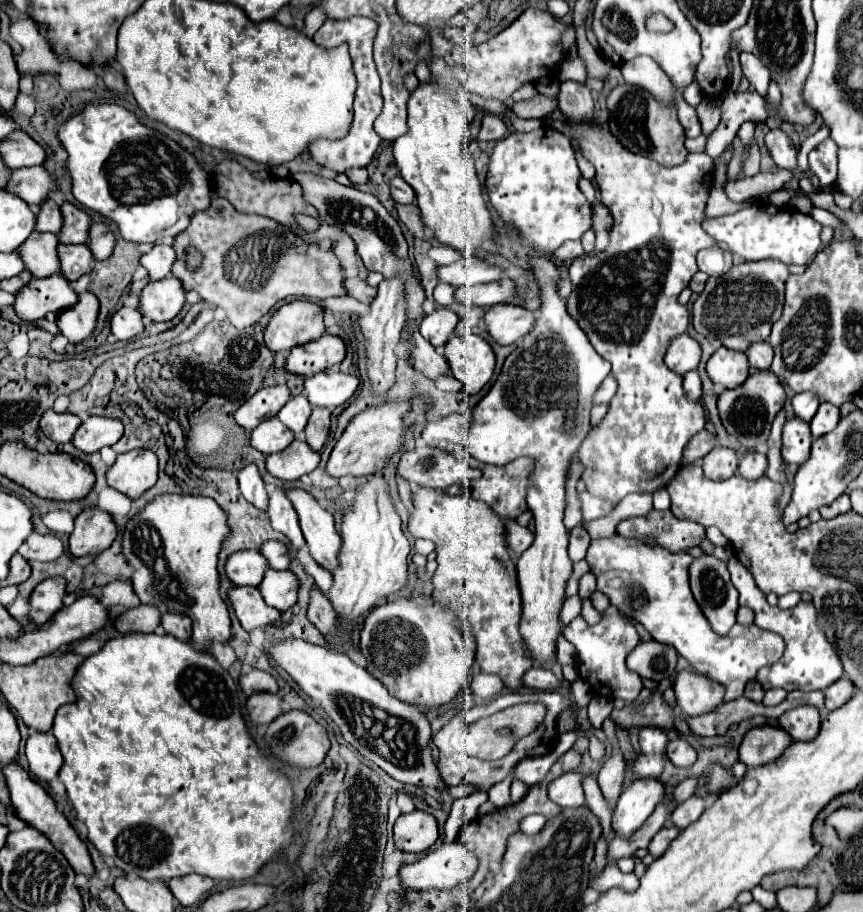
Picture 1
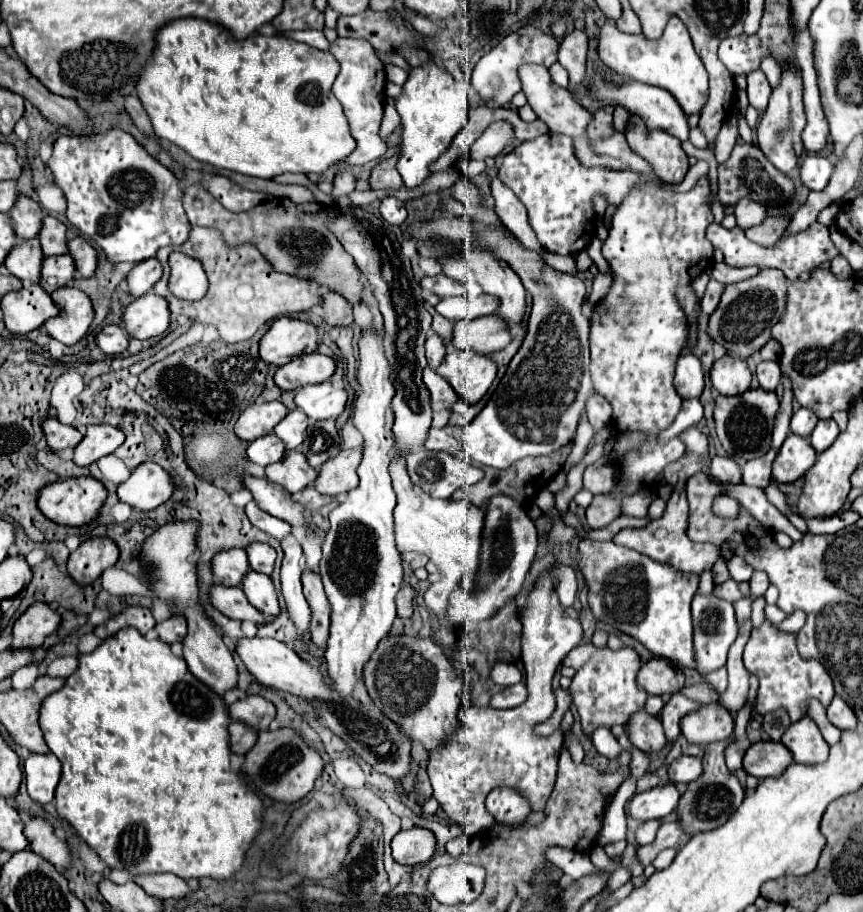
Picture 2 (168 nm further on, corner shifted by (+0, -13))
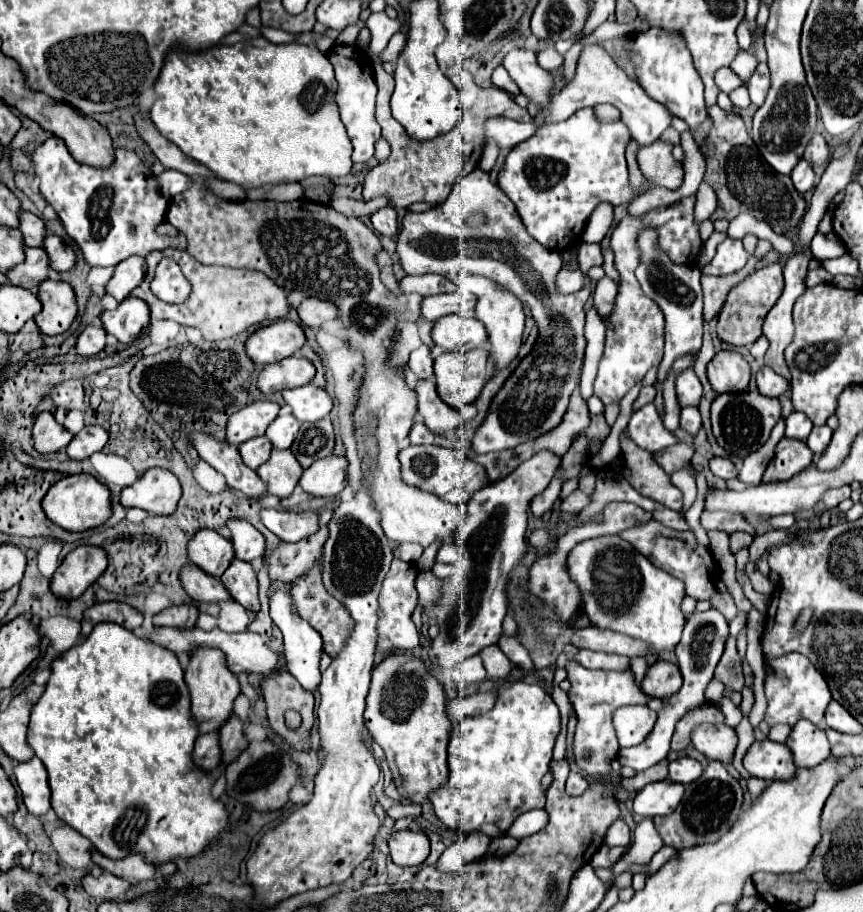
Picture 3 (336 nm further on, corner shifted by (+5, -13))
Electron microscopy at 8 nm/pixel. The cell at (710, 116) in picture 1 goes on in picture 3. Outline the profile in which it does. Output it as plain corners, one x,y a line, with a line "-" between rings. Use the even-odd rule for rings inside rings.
684,131
682,133
682,149
684,149
684,183
676,189
676,195
678,197
688,197
688,195
694,195
698,191
698,185
702,183
704,179
704,169
706,169
706,161
698,149
698,145
694,143
692,139
692,133
690,131

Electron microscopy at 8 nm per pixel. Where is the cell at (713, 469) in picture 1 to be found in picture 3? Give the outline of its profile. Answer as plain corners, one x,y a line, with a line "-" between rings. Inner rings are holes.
712,457
712,459
710,459
710,471
712,471
716,477
724,479
724,481
736,479
736,475
738,475
736,467
732,465
732,461
730,461
730,459
724,459
724,457

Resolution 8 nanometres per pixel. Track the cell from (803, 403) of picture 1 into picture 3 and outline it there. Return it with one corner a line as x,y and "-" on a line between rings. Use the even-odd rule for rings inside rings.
794,411
790,417
786,417
786,437
806,441
810,431
812,431
812,421
808,421
808,417
804,417
804,413

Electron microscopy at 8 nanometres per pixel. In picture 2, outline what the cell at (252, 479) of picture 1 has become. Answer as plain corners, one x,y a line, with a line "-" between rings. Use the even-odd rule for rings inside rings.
249,501
249,503
247,503
245,513
247,513
249,521
251,521
255,527
263,529
265,533
273,535
273,537
279,539
279,541
285,539
287,535
291,535
291,525
289,525
287,521
281,521
281,519
277,519
277,517
273,517
273,515
261,511
255,501

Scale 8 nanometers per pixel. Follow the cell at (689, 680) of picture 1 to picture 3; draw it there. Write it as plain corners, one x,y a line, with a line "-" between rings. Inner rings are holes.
700,723
692,731
692,745
708,759
722,761
724,765
728,765
732,761
736,743
738,743
736,731
732,727
728,727
726,723
720,723
720,725

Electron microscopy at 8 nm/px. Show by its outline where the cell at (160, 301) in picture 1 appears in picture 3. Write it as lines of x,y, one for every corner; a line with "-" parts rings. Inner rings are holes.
126,297
114,311
100,315
106,333
122,343
132,343
150,325
150,309
138,297

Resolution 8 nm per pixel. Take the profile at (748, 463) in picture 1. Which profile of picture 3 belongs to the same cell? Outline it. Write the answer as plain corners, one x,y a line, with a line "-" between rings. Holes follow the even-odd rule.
780,418
780,421
776,423
776,427
772,429
768,441
764,443
764,447
760,447
756,453
752,453
752,455
748,455
744,459
744,465
742,465
740,473
738,473
740,481
744,481
748,485
760,485
762,483
762,475
764,475
764,471
766,471
772,455
774,455
774,447
784,437
784,432
785,421

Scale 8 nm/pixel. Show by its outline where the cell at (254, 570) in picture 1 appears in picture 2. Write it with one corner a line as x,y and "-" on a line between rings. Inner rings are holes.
221,549
221,553
217,551
211,559
213,565
213,577
217,583
221,585
241,585
241,577
245,575
245,571
249,571
249,563
247,563
247,553
245,549

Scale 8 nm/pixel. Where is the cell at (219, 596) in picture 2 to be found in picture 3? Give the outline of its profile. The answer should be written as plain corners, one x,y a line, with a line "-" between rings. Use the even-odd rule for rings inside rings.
186,565
180,573
180,579
184,581
186,593
198,601
198,603
222,603
222,601
232,601
230,593
222,585
220,579
204,573
196,565

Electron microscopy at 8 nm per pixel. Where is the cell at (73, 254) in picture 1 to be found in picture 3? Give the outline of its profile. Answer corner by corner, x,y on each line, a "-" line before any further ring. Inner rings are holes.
26,247
24,253
26,253
26,261
22,265
14,267
12,271
8,271
8,281
12,285
20,285
20,287
36,293
38,285
48,279
50,261
48,261
48,255
44,253
44,249

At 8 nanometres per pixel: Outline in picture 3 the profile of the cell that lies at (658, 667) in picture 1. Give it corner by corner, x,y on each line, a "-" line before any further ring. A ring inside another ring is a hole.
656,661
654,665
648,667
646,677
642,681
642,691
650,697
670,697
682,687
682,675
680,669
674,663
668,661

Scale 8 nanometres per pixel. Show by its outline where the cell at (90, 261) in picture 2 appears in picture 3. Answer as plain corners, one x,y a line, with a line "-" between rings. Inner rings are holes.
50,235
44,239
44,251
50,257
50,267
56,271
70,271
76,265
74,249
56,235

